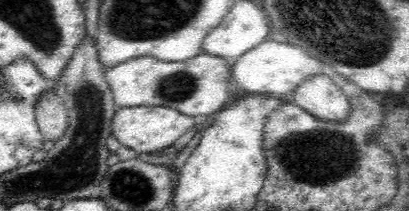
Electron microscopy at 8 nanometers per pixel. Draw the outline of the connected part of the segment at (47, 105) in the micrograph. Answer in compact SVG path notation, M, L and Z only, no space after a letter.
M42 92L40 100L35 102L35 119L44 140L56 142L68 128L68 113L62 100L55 92Z

